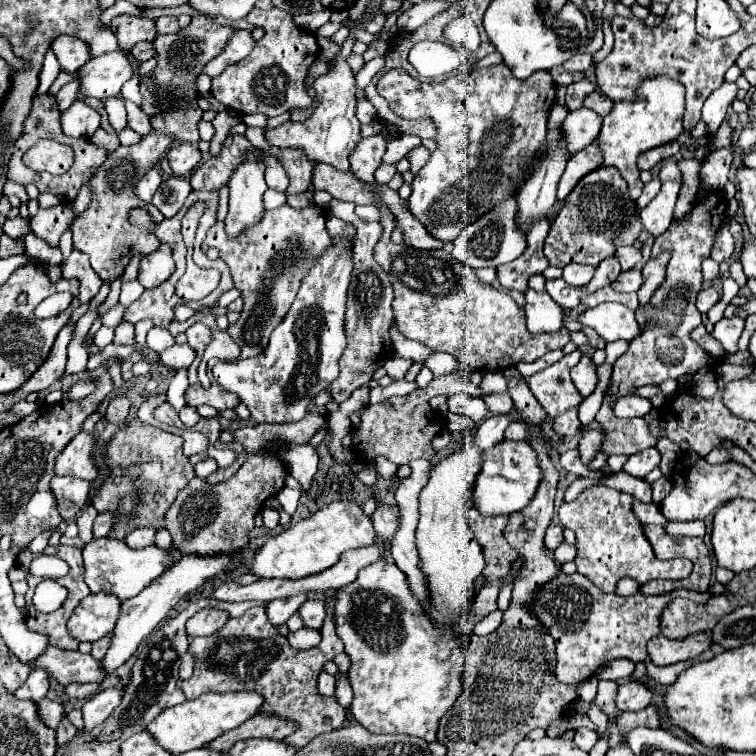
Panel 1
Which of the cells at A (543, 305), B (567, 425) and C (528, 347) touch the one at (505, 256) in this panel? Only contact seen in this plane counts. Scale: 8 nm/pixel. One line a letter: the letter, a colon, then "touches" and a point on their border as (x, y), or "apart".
A: apart
B: apart
C: touches (453, 256)

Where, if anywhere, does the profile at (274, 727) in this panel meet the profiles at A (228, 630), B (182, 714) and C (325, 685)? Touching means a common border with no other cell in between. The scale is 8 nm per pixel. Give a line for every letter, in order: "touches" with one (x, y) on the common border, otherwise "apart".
A: touches (285, 719)
B: touches (230, 729)
C: apart

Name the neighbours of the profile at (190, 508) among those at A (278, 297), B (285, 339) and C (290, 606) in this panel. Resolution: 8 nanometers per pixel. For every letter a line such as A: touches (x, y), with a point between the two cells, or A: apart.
A: apart
B: touches (280, 423)
C: apart

